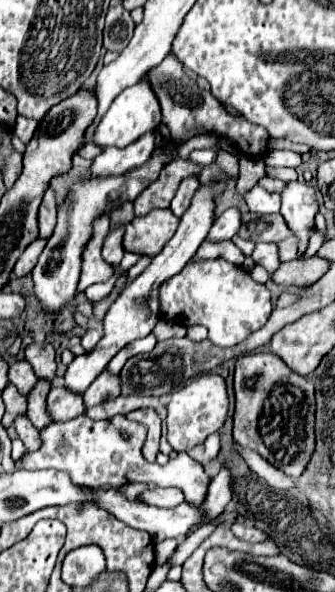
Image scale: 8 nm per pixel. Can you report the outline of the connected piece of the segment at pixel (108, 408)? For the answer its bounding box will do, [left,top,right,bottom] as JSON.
[86,397,172,455]

